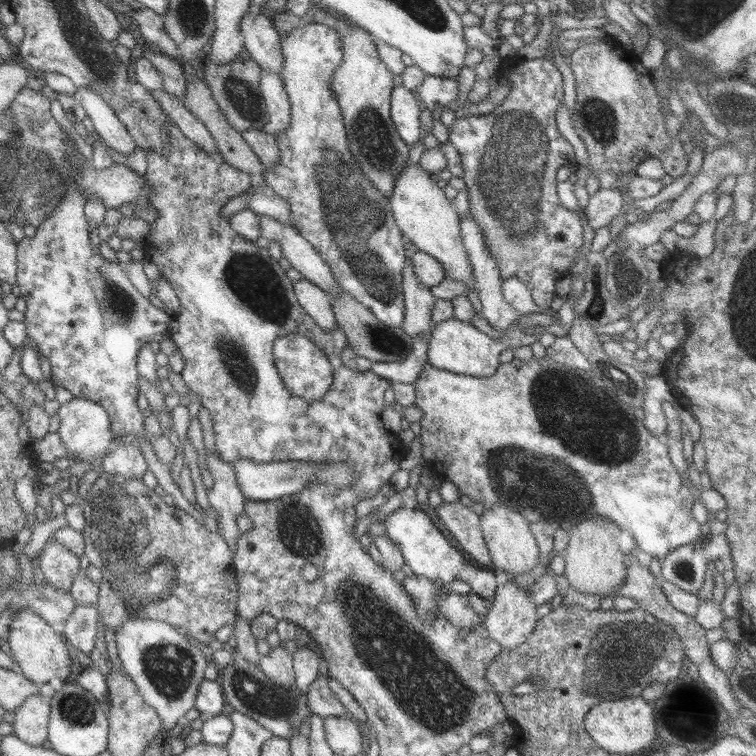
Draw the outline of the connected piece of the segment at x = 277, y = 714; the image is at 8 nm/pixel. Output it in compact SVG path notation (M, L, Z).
M235 648L230 655L233 663L219 668L219 673L214 679L221 686L225 703L229 704L234 711L239 711L253 719L259 726L268 730L272 736L289 741L289 738L297 733L299 724L310 715L305 697L301 696L297 689L277 687L260 671L258 665L245 661Z

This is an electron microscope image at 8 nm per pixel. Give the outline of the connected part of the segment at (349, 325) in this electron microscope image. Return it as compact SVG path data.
M341 289L337 291L335 297L330 297L330 300L331 312L333 312L336 326L345 336L346 347L354 354L369 360L371 363L395 362L407 357L411 349L411 341L399 327L384 326L363 305Z

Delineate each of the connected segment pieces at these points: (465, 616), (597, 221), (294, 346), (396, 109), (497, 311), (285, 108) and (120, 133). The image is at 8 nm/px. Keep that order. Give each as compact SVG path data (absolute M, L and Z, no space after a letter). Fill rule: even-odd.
M441 593L436 604L437 613L452 626L459 629L473 629L477 624L482 624L483 617L473 613L467 603L469 603L467 595Z
M611 188L598 189L588 198L587 205L581 208L591 230L607 225L617 215L622 206L621 194Z
M290 335L276 339L272 348L272 360L277 368L276 372L291 395L306 402L316 402L322 398L323 394L326 394L332 382L331 366L313 342L298 335Z
M404 86L392 88L389 99L389 114L395 133L408 147L421 140L419 130L419 107L415 96Z
M469 214L461 216L460 218L460 236L465 256L467 256L467 264L471 268L473 274L473 282L475 282L475 291L478 294L479 302L481 303L481 316L485 320L484 326L491 328L497 333L504 332L513 322L521 317L517 310L513 310L503 298L501 298L501 281L503 278L499 276L497 264L493 262L493 258L489 256L487 246L483 244L483 236L481 230L477 228L477 224L473 222L473 218Z
M259 71L259 94L267 113L267 122L260 128L260 132L273 136L284 132L291 116L289 116L289 100L280 75Z
M77 88L71 97L79 103L85 116L93 124L94 135L103 145L109 146L113 152L123 156L135 153L137 146L129 137L121 120L91 88Z

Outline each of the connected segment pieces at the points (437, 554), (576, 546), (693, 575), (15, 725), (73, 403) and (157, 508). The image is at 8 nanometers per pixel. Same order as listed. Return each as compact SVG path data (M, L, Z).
M401 506L387 516L379 518L377 525L385 527L383 536L387 537L387 540L393 542L395 547L399 549L404 563L409 566L409 570L415 576L427 578L429 582L439 584L439 586L453 582L453 580L459 580L459 582L465 582L473 594L493 598L497 586L494 571L463 558L459 551L451 546L447 538L434 526L427 514L418 507L405 509Z
M591 515L591 518L567 530L569 540L562 554L565 563L562 575L567 579L569 587L581 593L597 595L599 598L612 597L613 591L625 579L626 555L615 546L615 536L620 532L617 525L599 515Z
M723 533L711 535L706 540L691 545L680 546L659 560L659 579L696 595L705 578L707 563L727 558L729 551Z
M40 694L27 696L13 710L11 733L29 746L46 746L49 713L48 698Z
M73 398L61 404L56 414L59 419L56 433L65 446L65 456L69 456L69 464L77 466L79 470L97 466L107 446L113 442L108 417L101 406L83 398Z
M102 471L98 474L93 485L78 500L78 506L81 508L83 518L85 518L85 526L80 532L85 544L84 555L88 558L91 565L101 568L104 576L97 584L98 595L96 605L94 606L97 609L99 617L101 617L101 623L104 625L103 630L107 627L115 630L129 618L159 619L160 622L169 624L177 633L183 635L183 637L187 637L197 643L207 644L209 641L214 640L213 633L217 629L233 624L236 620L237 589L234 568L232 567L232 553L227 543L225 543L217 531L210 532L204 525L201 525L193 517L185 513L185 511L178 509L176 506L166 504L159 495L145 487L140 480L129 480L106 474Z

